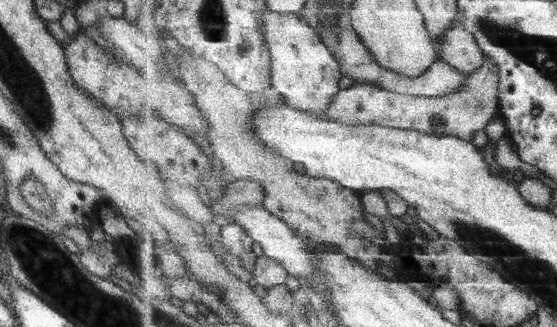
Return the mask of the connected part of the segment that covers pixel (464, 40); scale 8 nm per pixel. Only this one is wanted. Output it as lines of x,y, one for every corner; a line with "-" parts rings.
456,19
452,29
448,29
440,39
439,57
470,76
484,65
486,55
475,36

